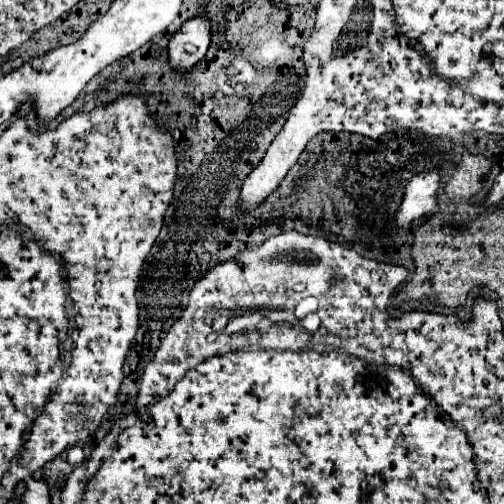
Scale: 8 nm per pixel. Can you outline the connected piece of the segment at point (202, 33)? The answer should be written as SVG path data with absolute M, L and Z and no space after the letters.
M190 17L168 41L170 67L186 75L198 61L204 59L210 45L210 21L208 17Z

